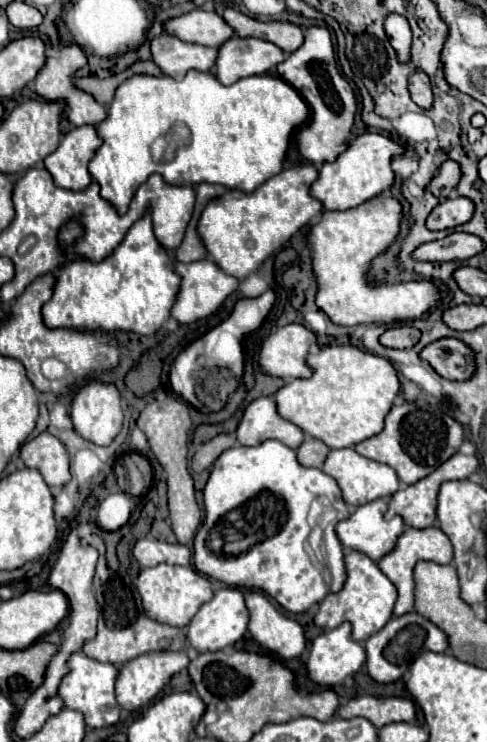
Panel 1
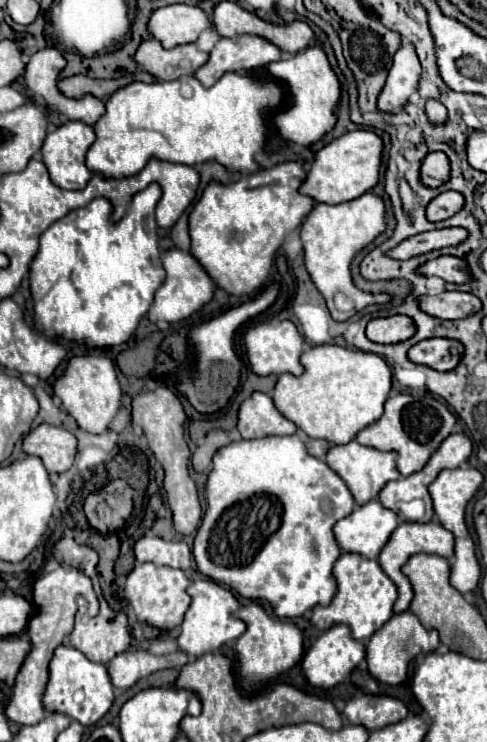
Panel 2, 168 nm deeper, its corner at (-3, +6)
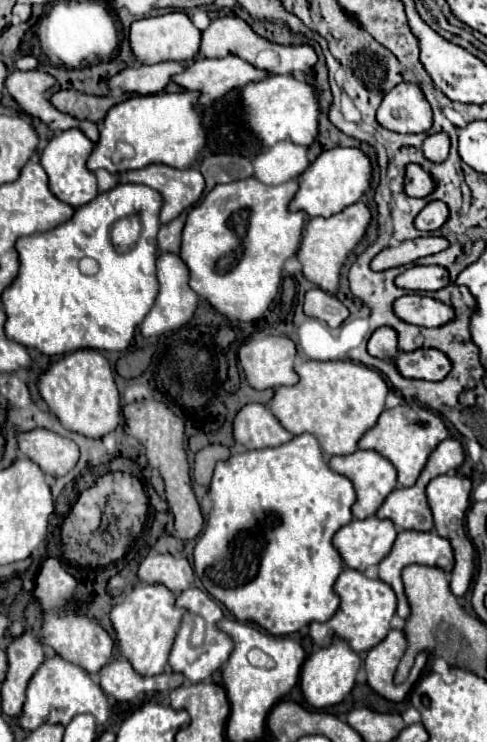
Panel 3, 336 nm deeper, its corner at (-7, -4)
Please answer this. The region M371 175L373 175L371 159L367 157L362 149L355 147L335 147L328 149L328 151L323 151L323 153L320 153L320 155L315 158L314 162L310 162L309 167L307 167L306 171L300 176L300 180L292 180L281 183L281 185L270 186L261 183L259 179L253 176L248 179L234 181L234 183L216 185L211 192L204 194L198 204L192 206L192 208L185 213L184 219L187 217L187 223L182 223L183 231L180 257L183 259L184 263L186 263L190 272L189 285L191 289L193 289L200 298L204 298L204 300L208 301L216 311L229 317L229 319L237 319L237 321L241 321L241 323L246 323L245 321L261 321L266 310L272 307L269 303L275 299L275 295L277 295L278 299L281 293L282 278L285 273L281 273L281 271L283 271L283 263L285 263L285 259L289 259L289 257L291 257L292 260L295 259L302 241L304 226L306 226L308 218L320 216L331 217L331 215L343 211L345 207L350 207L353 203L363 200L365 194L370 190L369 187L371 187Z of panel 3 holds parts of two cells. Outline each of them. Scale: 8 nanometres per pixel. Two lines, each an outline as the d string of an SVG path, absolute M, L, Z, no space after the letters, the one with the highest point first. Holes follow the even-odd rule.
M335 147L323 151L314 162L310 162L309 167L300 176L299 189L289 204L289 209L294 212L303 211L308 218L331 217L343 211L345 207L364 199L371 187L371 175L371 159L362 149Z
M253 176L234 183L216 185L185 213L187 223L182 223L180 257L190 272L189 285L196 295L204 298L216 311L229 319L237 319L241 323L259 322L266 310L271 309L269 303L275 299L275 295L278 299L285 273L281 273L283 263L289 257L295 259L308 220L308 215L303 211L294 212L289 209L298 189L298 180L270 186Z

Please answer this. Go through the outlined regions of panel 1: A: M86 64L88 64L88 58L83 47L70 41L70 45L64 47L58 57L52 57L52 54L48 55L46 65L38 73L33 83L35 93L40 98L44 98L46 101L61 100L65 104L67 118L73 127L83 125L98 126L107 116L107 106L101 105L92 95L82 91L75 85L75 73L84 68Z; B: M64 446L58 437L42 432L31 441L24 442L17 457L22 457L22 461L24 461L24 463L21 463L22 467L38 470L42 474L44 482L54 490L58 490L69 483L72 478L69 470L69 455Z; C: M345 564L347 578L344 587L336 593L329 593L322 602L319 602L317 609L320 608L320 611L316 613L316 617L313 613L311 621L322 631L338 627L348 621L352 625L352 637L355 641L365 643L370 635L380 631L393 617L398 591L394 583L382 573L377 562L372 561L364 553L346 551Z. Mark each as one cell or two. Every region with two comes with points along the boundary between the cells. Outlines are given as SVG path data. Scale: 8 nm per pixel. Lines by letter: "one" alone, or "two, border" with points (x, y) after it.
A: one
B: one
C: one

